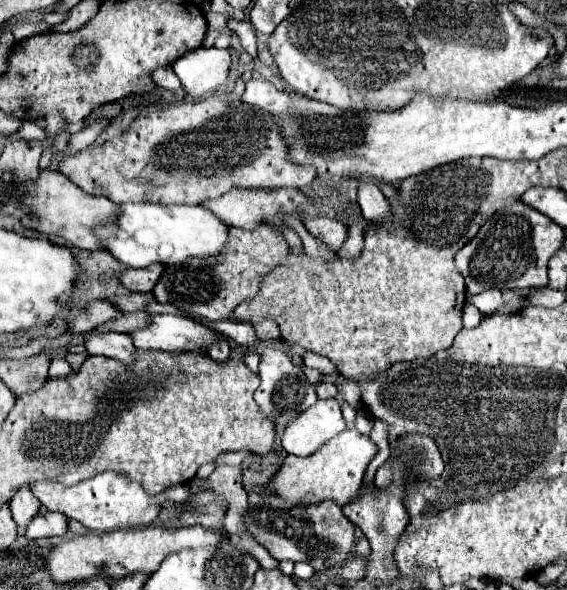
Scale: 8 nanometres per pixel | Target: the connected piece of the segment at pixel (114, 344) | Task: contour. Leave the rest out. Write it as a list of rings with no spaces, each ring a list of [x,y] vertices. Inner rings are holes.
[[[88,332],[86,336],[86,350],[88,354],[102,354],[120,362],[134,362],[134,344],[128,334],[120,332]]]

